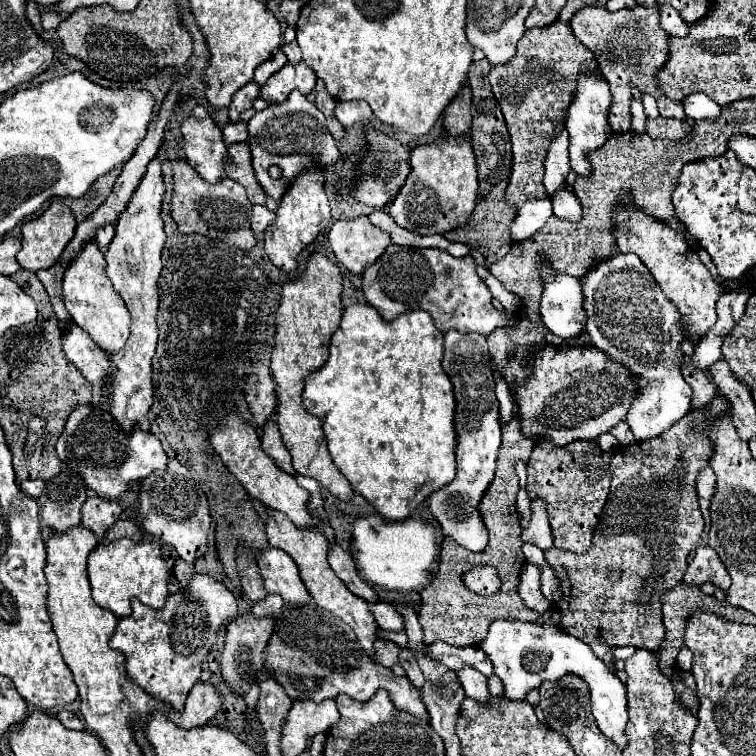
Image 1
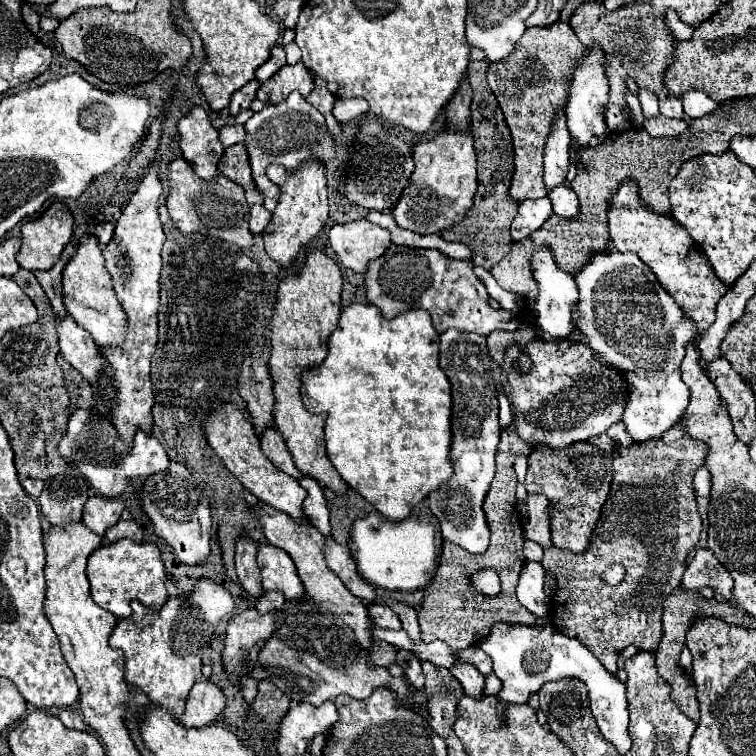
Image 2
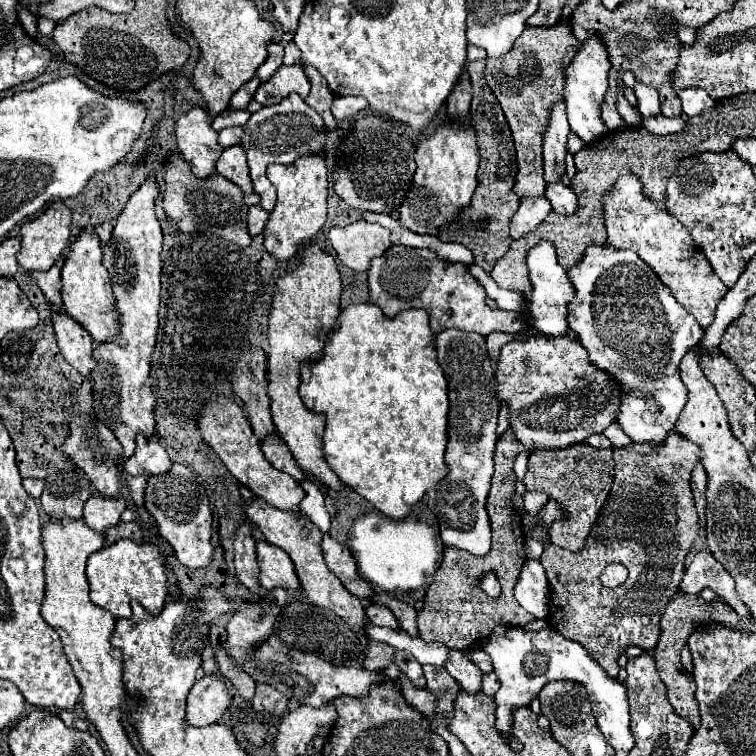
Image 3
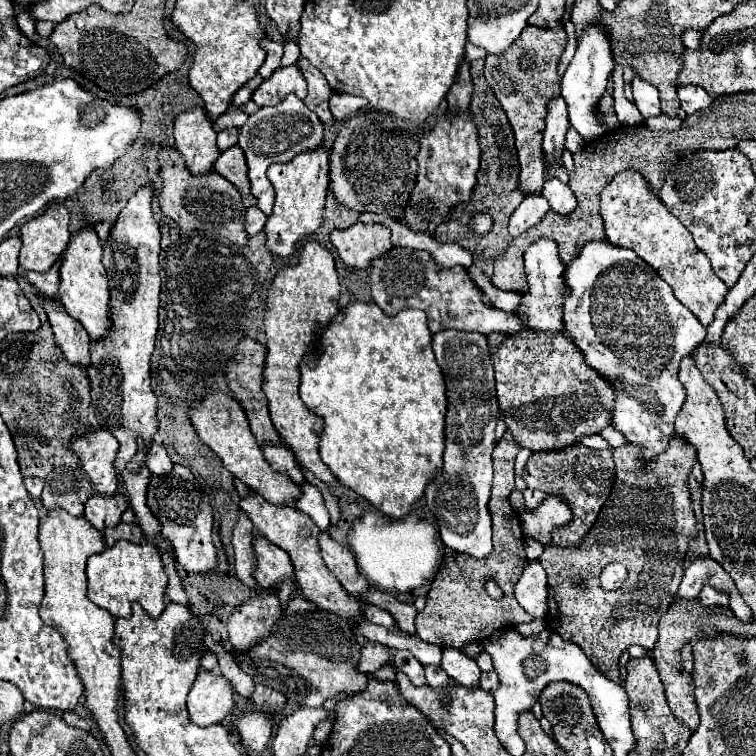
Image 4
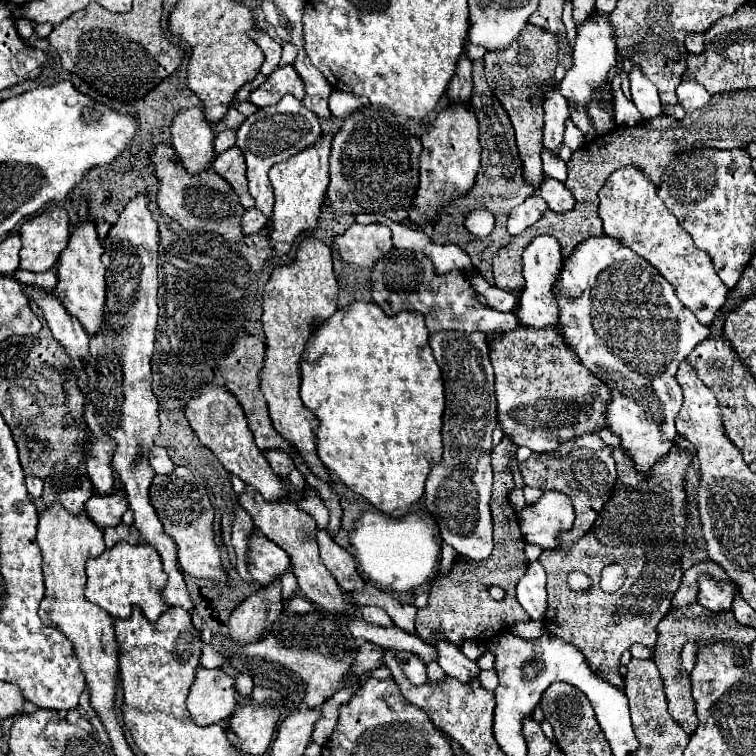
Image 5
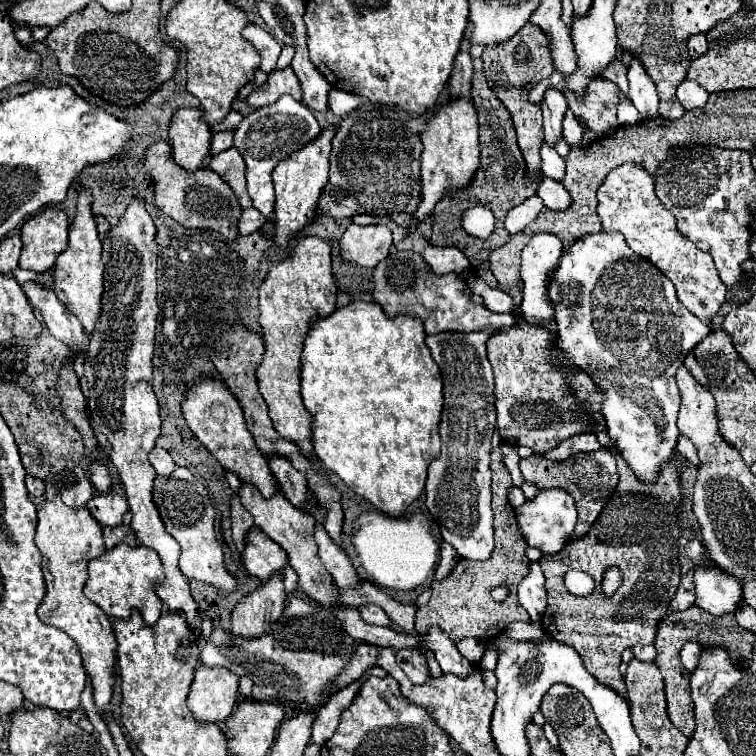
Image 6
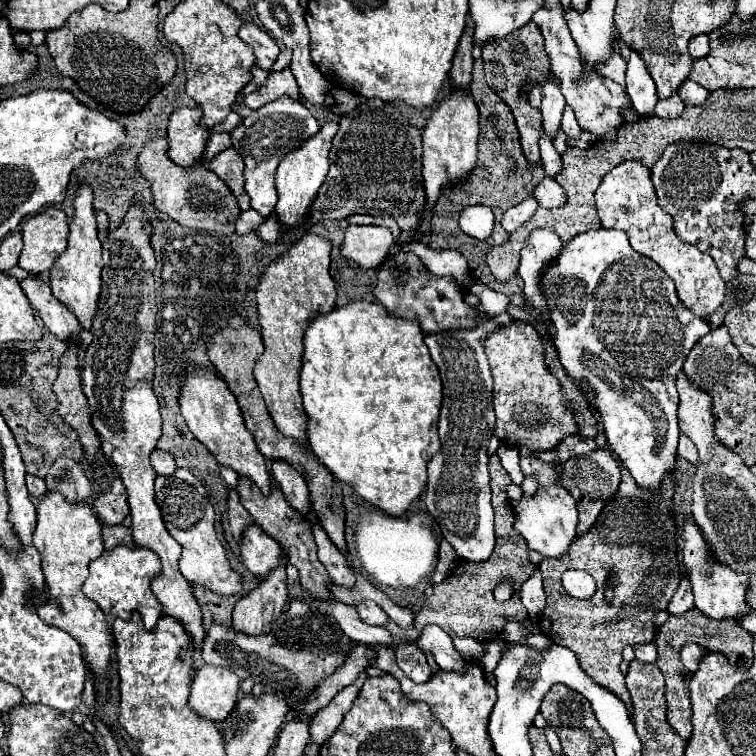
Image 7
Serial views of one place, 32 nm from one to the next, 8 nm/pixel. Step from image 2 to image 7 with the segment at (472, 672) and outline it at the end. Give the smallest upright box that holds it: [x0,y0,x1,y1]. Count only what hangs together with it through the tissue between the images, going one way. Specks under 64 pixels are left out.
[418,624,466,670]

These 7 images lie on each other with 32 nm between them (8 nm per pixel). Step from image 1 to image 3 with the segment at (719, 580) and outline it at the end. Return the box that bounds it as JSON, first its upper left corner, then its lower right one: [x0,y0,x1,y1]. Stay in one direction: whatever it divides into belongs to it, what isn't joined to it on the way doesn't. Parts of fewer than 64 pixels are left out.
[680,552,750,617]

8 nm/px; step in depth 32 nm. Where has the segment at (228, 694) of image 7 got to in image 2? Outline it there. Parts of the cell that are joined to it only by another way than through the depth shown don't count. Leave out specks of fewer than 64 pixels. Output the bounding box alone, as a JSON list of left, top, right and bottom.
[182,678,226,728]

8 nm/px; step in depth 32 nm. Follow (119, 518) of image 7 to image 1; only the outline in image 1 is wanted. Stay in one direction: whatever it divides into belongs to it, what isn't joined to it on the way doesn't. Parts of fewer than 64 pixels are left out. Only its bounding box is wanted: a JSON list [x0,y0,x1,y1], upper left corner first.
[82,496,122,540]

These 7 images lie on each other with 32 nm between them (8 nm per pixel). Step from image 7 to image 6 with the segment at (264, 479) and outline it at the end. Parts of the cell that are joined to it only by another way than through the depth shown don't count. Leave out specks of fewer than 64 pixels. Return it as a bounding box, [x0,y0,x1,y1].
[182,378,278,498]

